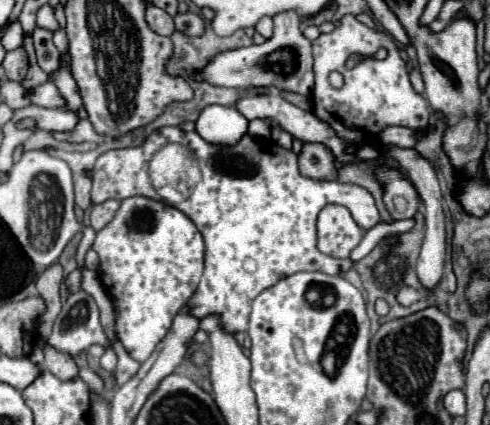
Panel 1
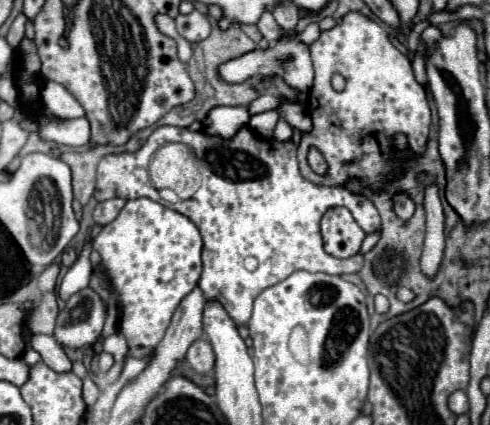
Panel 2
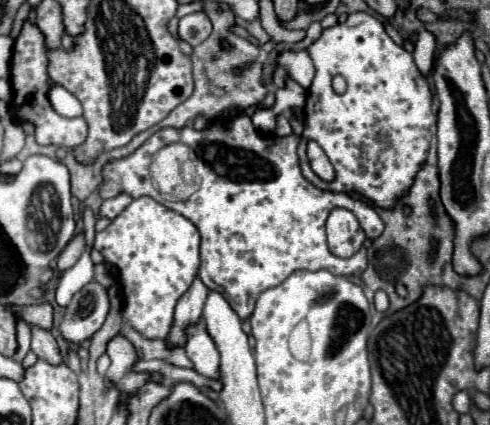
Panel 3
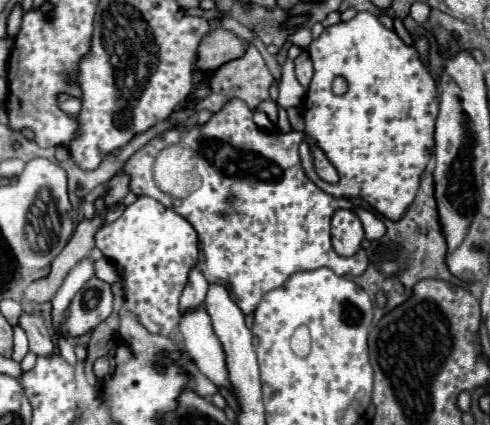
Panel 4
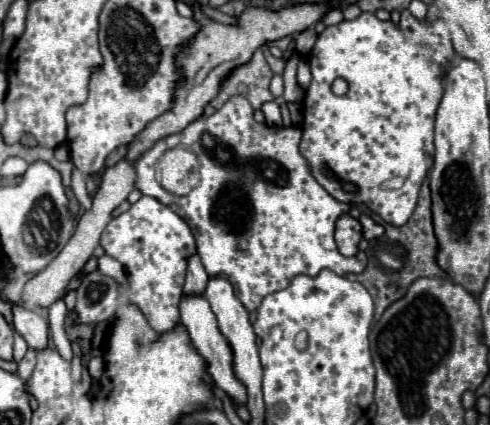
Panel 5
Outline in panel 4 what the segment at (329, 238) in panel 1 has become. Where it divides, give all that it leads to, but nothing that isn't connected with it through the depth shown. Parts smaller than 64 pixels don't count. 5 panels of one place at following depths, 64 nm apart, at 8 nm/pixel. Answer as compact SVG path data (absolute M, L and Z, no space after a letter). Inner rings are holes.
M338 210L332 218L332 244L336 254L354 256L364 238L362 224L352 210Z

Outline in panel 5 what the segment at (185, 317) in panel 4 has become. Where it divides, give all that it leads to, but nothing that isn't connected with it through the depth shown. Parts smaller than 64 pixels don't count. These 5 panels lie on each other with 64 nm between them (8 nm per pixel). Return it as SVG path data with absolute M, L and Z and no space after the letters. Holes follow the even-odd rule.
M202 294L200 296L182 296L182 300L180 300L180 322L188 328L192 346L208 360L208 374L214 378L216 386L222 388L232 398L234 404L246 404L248 394L244 392L244 384L240 384L240 380L236 380L236 374L232 372L232 350L230 350L230 344L224 338L224 334L220 332L216 316L214 316L208 300Z

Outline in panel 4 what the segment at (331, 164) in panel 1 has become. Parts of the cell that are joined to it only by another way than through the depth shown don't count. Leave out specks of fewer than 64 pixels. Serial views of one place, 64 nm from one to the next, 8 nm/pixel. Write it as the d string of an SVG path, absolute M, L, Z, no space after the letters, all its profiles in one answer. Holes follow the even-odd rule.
M358 12L352 20L334 24L326 28L320 38L316 38L308 48L310 60L314 62L314 78L310 82L306 102L304 102L304 134L316 140L316 146L326 154L332 166L338 170L340 182L328 184L320 180L314 170L310 144L300 144L300 158L306 170L306 176L324 192L334 198L362 198L376 212L390 220L400 220L408 212L412 200L416 198L420 176L426 170L428 158L434 148L434 122L438 114L438 88L428 66L420 60L420 54L414 46L402 42L402 38L378 22L370 12ZM336 76L346 78L348 92L336 96L332 92L332 80Z

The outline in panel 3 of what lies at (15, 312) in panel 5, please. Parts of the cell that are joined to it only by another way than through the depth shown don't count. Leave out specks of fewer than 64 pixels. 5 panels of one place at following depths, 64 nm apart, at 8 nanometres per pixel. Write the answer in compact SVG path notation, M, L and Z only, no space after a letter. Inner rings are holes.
M30 324L30 330L32 330L32 352L50 364L60 364L62 356L60 356L54 336L40 326Z

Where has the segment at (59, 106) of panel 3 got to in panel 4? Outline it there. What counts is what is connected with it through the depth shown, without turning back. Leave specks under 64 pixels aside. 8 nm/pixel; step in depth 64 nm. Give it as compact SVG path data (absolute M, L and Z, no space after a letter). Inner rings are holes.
M62 94L62 96L60 96L60 108L62 108L68 116L76 116L78 110L80 110L80 100Z

